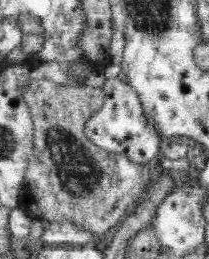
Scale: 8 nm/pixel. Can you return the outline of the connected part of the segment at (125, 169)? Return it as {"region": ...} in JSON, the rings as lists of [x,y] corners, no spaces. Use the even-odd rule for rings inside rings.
{"region":[[[44,78],[33,83],[33,87],[29,87],[29,92],[25,93],[25,100],[29,101],[34,121],[34,148],[24,176],[19,207],[40,219],[81,224],[97,232],[112,231],[121,219],[125,219],[133,203],[142,198],[142,192],[149,185],[149,168],[133,166],[125,157],[99,147],[87,136],[87,123],[102,106],[104,91],[99,87],[72,87],[73,89],[65,83]]]}

